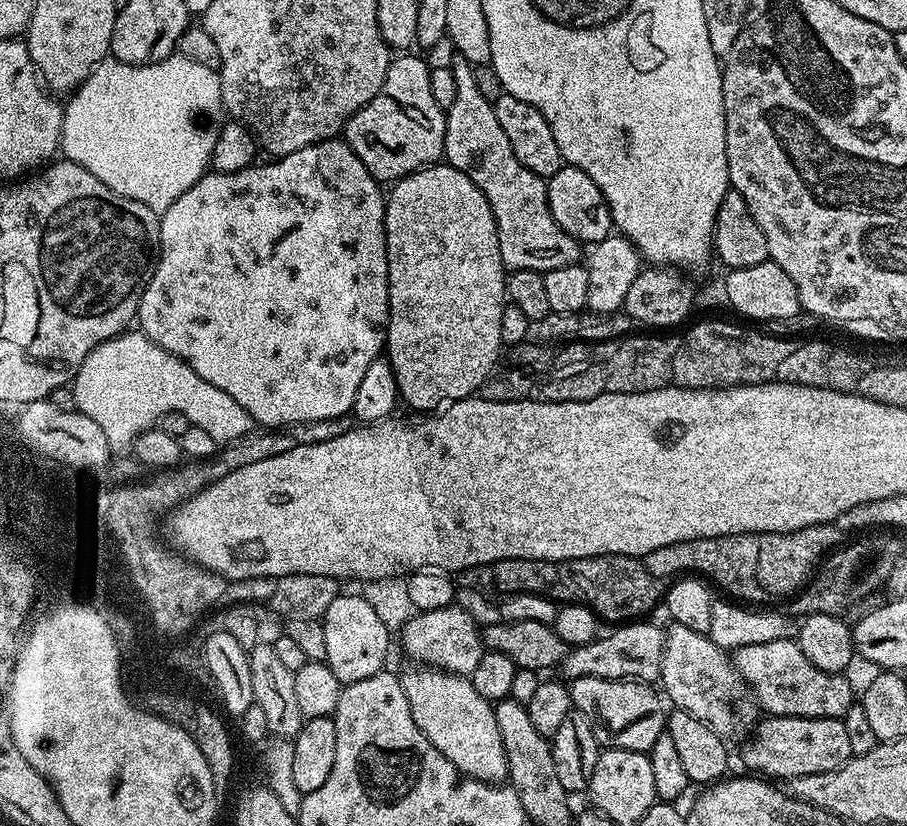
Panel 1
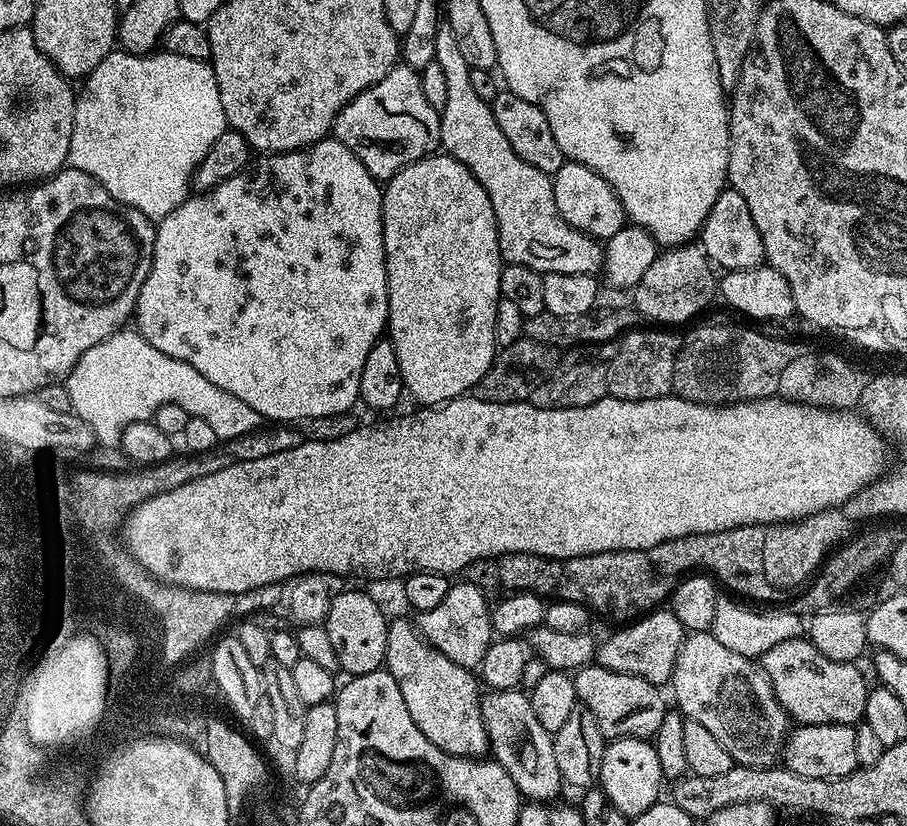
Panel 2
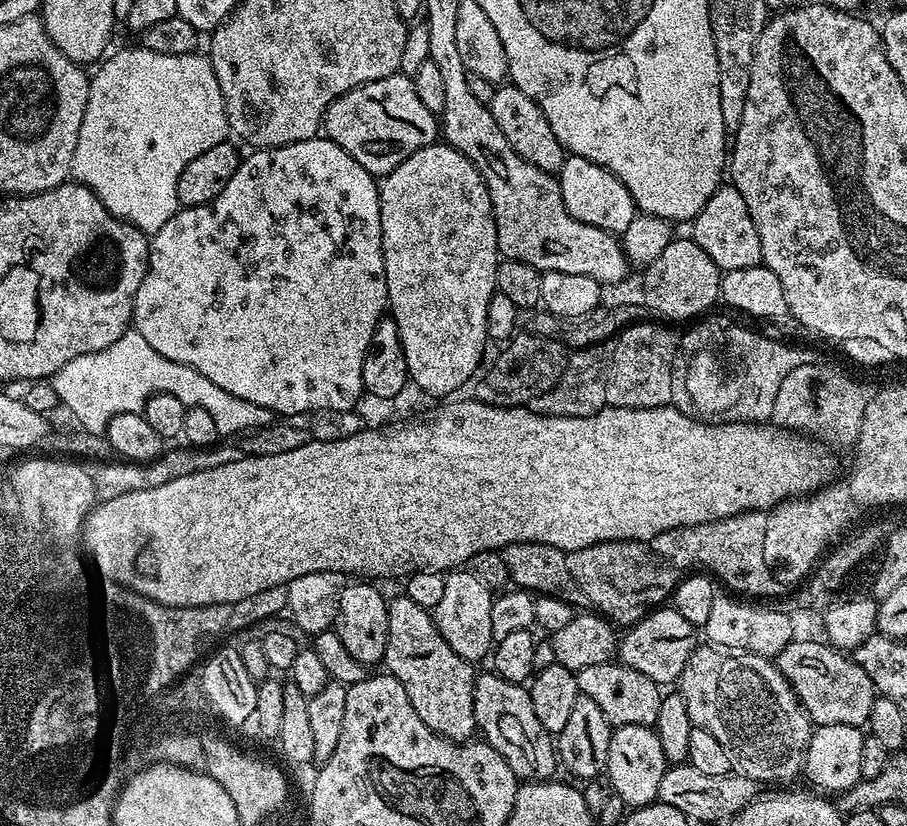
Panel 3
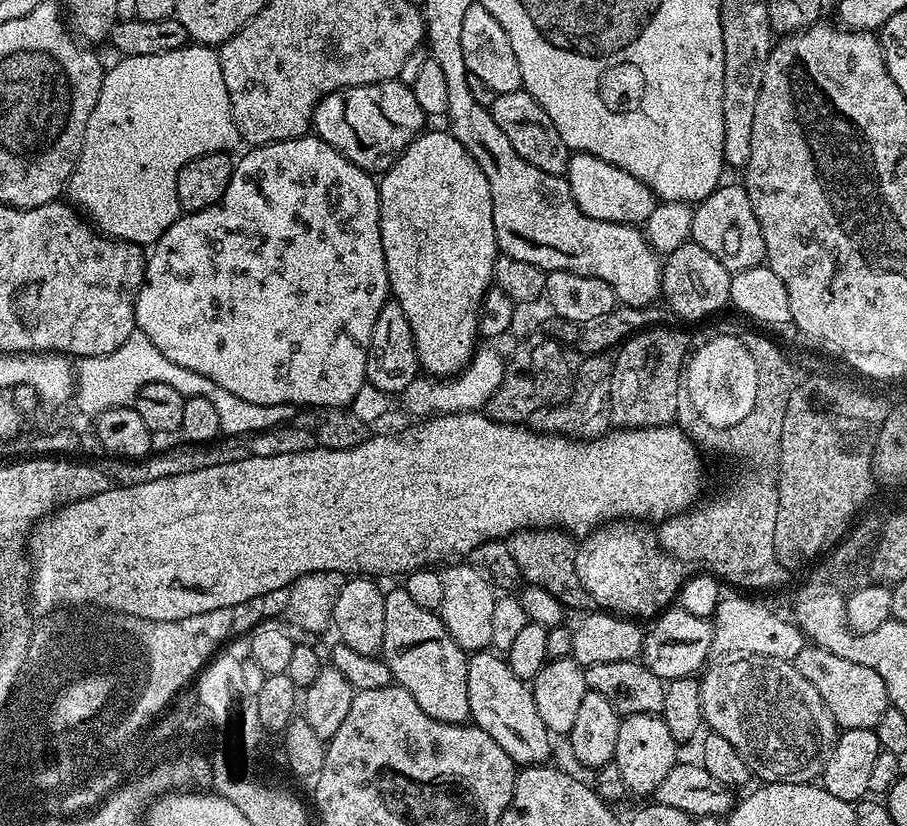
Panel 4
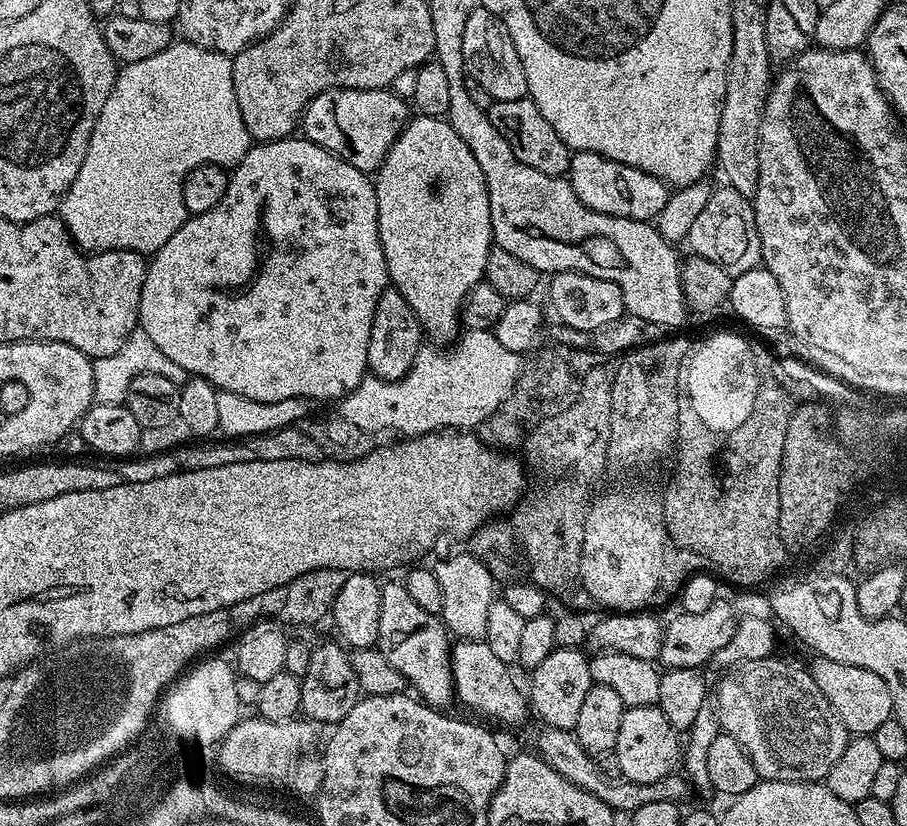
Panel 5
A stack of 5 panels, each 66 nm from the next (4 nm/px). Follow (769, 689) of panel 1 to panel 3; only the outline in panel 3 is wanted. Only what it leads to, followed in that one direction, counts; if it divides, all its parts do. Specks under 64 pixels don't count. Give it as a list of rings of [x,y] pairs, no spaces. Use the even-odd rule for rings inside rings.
[[[793,639],[775,656],[775,664],[792,684],[805,711],[817,725],[867,725],[878,695],[870,674],[851,655],[817,640]]]

